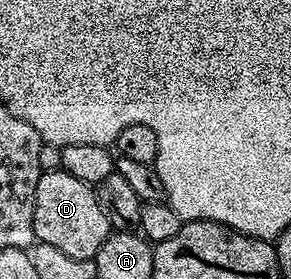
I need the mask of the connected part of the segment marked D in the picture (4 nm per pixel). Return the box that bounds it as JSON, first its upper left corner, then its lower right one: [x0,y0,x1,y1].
[33,172,111,260]

